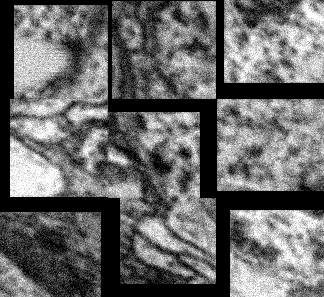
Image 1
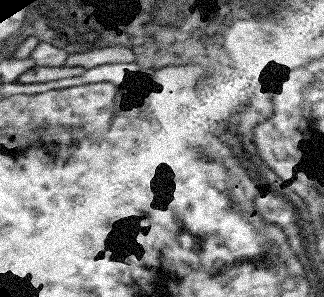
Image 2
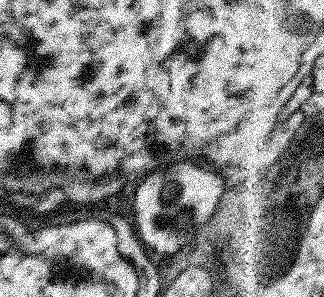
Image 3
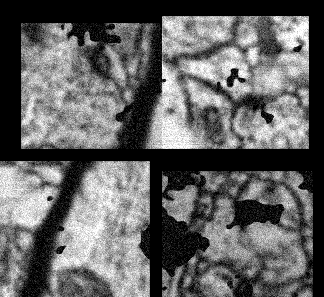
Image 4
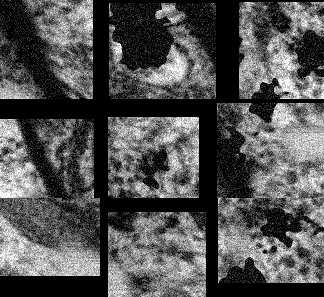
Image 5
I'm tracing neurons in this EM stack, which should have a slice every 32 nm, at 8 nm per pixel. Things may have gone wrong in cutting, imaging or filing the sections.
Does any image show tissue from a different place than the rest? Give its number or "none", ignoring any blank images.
4

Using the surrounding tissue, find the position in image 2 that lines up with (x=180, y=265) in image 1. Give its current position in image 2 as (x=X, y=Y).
(x=80, y=62)

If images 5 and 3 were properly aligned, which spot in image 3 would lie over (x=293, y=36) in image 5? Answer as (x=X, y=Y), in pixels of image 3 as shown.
(x=37, y=140)

